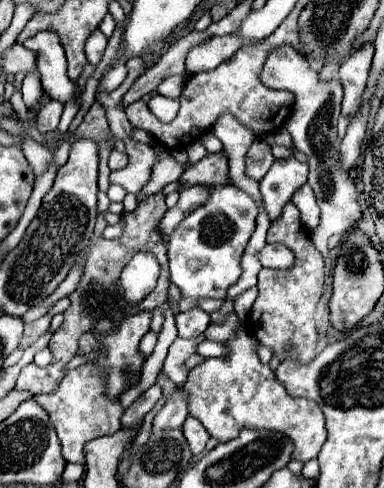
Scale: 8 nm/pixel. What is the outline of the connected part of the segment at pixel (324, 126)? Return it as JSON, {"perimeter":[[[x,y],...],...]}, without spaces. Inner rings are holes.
{"perimeter":[[[278,46],[274,48],[260,72],[260,82],[272,90],[288,90],[296,96],[294,110],[290,118],[286,120],[286,130],[290,132],[294,140],[294,148],[306,154],[310,174],[308,184],[314,190],[316,202],[320,206],[320,224],[316,230],[312,230],[312,238],[316,242],[316,248],[325,259],[329,249],[326,249],[326,242],[334,234],[344,234],[352,230],[358,220],[362,218],[362,208],[358,204],[358,192],[354,180],[340,168],[340,154],[338,154],[338,132],[336,122],[340,116],[340,102],[342,102],[342,88],[338,80],[320,82],[318,72],[310,70],[308,62],[302,60],[302,56],[290,46]]]}

